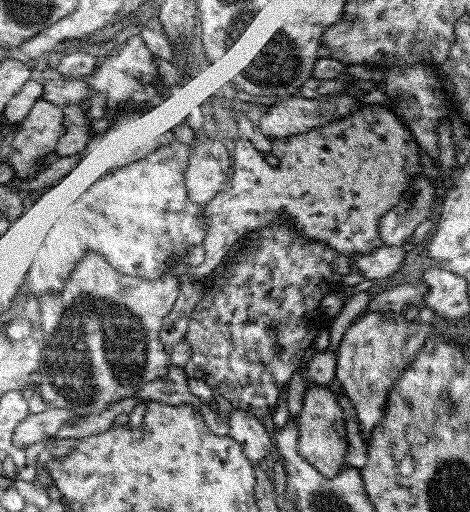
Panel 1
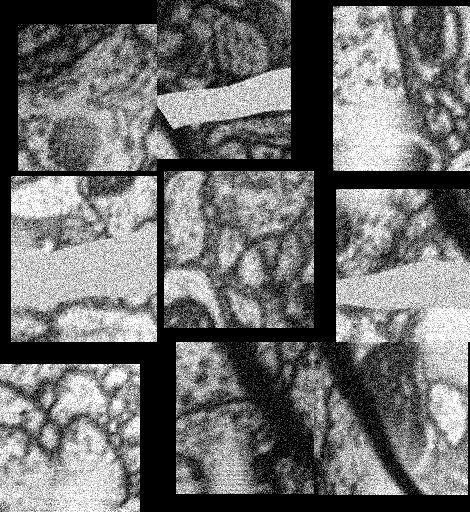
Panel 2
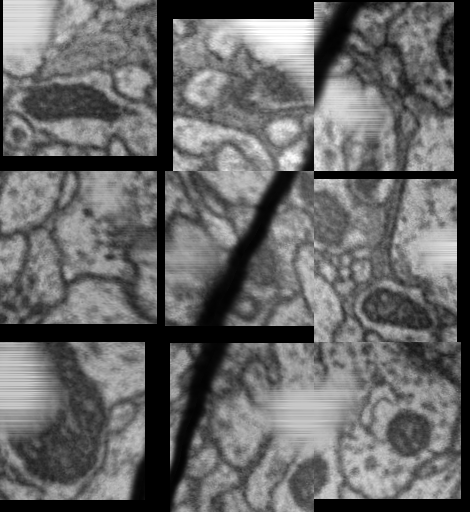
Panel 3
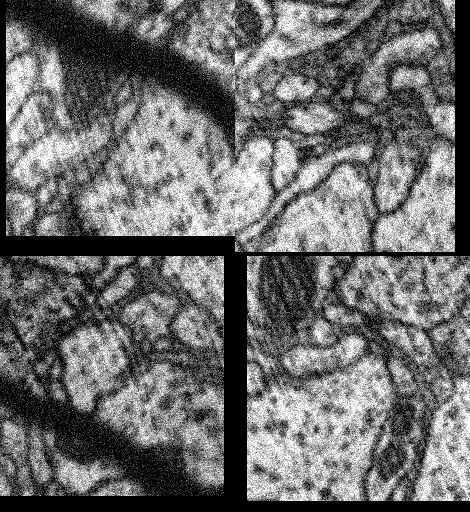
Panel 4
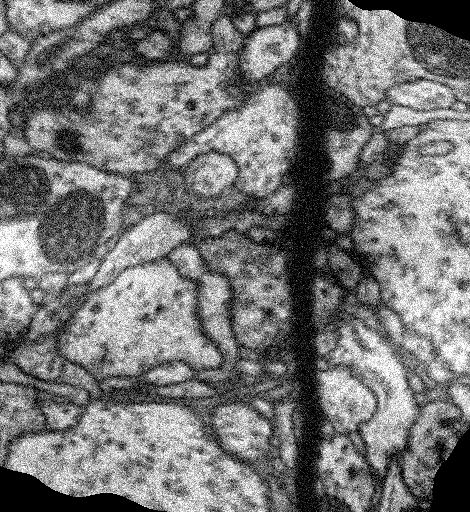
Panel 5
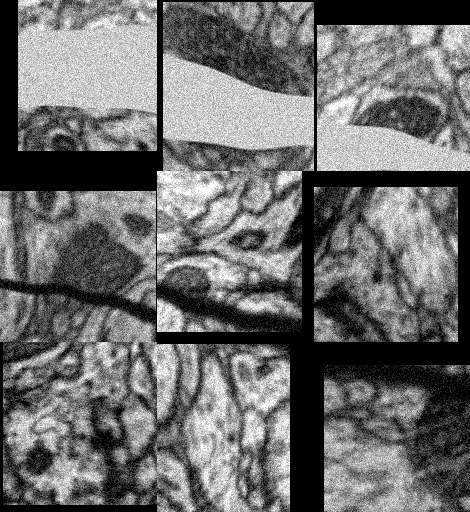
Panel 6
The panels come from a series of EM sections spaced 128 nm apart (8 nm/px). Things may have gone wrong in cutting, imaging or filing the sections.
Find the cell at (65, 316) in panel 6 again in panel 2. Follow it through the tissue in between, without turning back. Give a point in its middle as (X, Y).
(437, 122)

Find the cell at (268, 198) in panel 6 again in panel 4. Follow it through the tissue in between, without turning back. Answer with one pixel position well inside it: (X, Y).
(398, 165)

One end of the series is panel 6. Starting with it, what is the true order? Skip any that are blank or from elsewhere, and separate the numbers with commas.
6, 3, 2, 4, 1, 5

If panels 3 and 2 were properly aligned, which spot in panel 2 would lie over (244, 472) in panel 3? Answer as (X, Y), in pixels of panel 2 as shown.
(257, 307)

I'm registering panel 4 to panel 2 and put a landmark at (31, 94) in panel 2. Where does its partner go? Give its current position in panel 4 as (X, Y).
(213, 411)

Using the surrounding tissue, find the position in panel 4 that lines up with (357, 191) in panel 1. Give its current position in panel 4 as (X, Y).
(344, 446)

